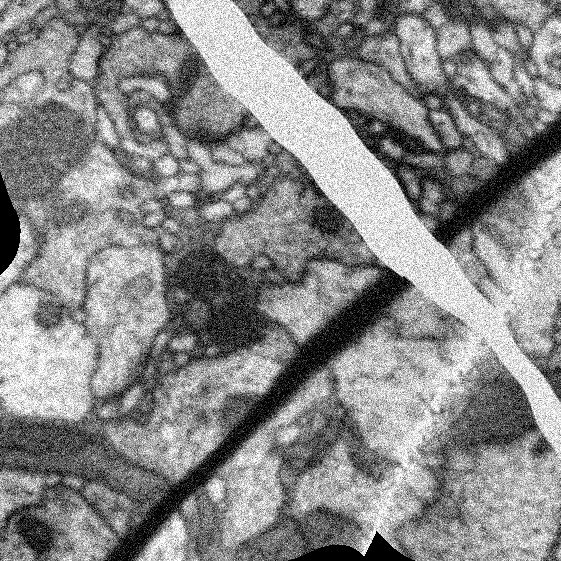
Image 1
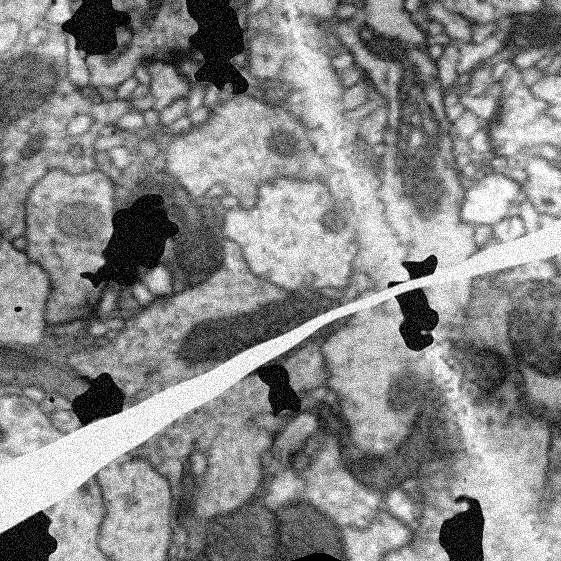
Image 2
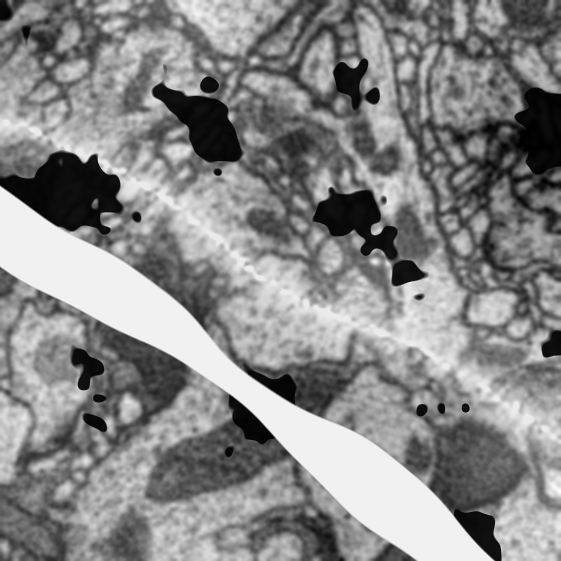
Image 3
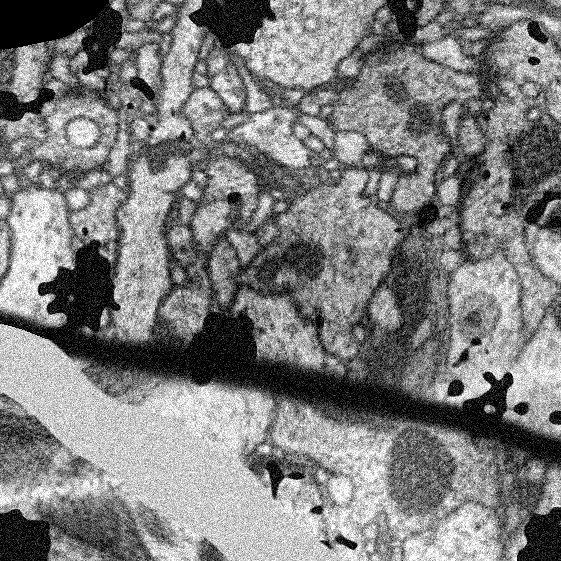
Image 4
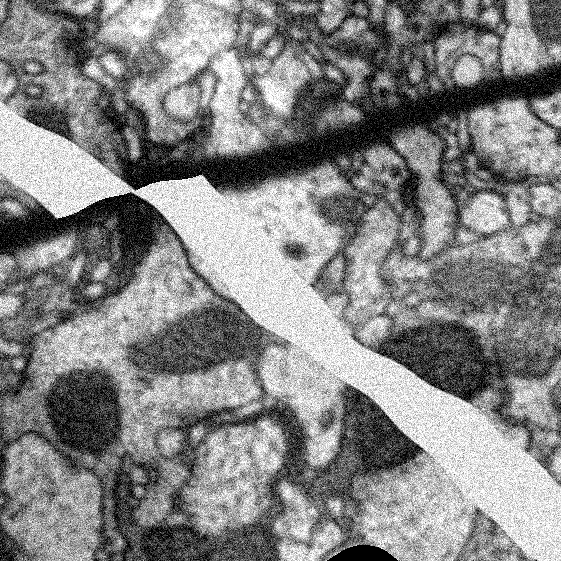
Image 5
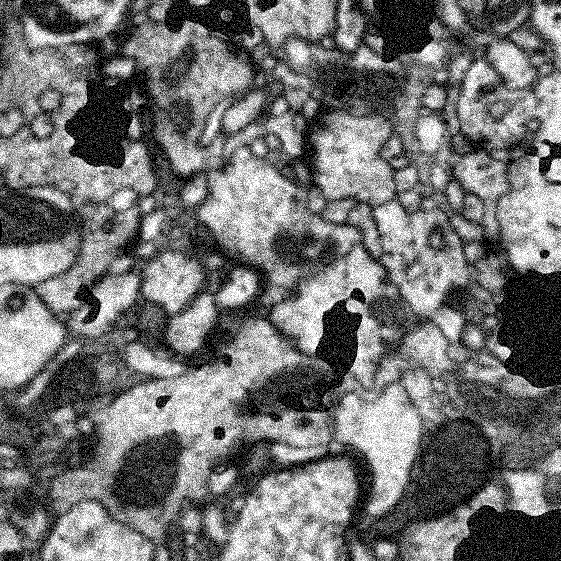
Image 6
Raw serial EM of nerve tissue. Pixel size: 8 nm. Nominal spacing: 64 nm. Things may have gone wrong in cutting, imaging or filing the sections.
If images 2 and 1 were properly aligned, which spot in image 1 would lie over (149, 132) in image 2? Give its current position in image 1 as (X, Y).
(199, 211)

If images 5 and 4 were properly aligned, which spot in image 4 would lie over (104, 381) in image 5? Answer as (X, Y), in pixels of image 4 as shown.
(399, 439)

